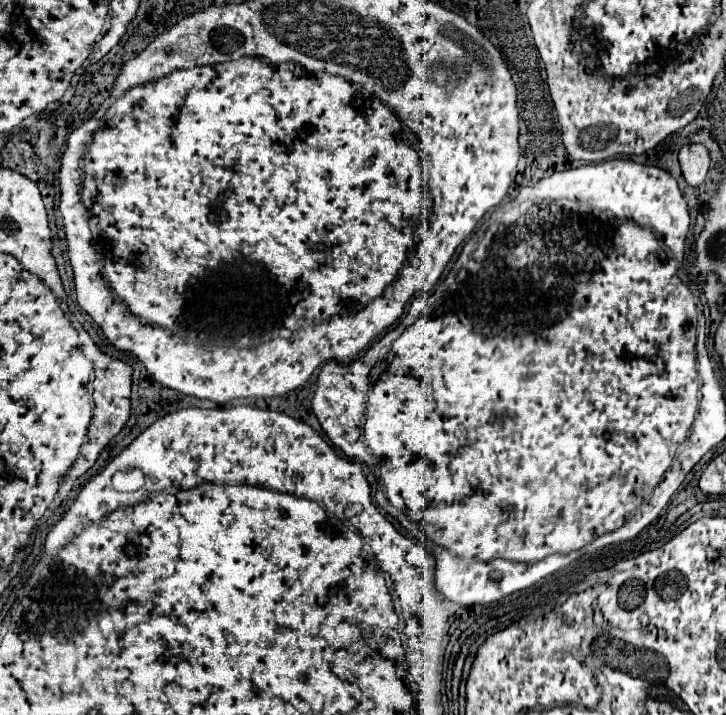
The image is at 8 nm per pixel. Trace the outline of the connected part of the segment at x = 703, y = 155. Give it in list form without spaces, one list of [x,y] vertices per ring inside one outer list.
[[[686,144],[682,146],[680,154],[682,176],[690,186],[700,186],[706,180],[710,170],[710,152],[704,144]]]

